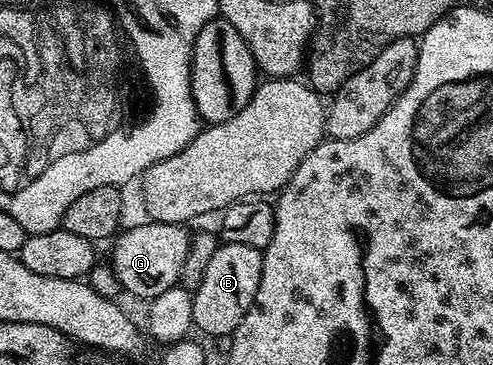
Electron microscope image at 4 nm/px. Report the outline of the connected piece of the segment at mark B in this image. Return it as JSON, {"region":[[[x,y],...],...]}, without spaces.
{"region":[[[222,242],[212,255],[204,278],[192,291],[193,325],[214,338],[225,339],[244,320],[248,308],[252,308],[252,300],[256,300],[256,292],[260,288],[260,272],[262,271],[262,251],[248,244],[232,244]]]}

